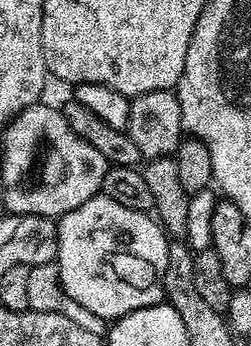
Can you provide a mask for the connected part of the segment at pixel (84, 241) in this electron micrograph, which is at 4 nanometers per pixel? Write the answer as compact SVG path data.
M104 193L92 195L79 209L71 209L57 219L57 258L59 277L67 295L91 309L96 316L112 321L135 309L150 307L165 299L165 270L170 240L165 228L152 214L119 205Z

